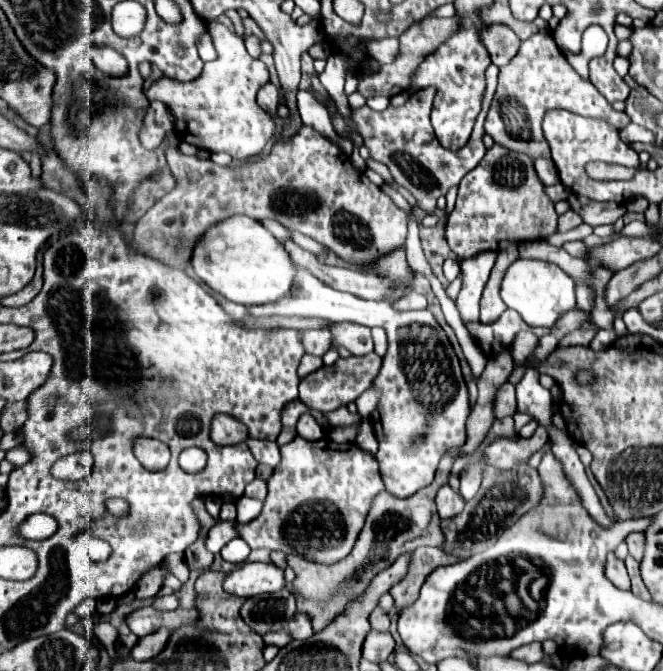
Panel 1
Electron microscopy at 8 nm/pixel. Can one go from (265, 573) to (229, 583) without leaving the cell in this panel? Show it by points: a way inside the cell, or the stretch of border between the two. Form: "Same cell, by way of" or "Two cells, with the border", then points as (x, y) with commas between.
Same cell, by way of (247, 580)

